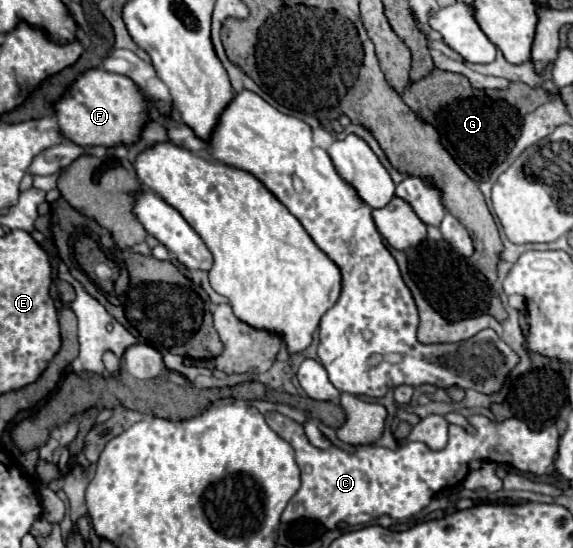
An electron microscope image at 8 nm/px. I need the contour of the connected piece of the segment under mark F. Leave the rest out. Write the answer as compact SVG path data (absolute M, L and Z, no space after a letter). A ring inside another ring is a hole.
M104 69L84 71L70 89L52 103L60 133L82 147L112 147L134 143L146 123L146 103L132 79Z

